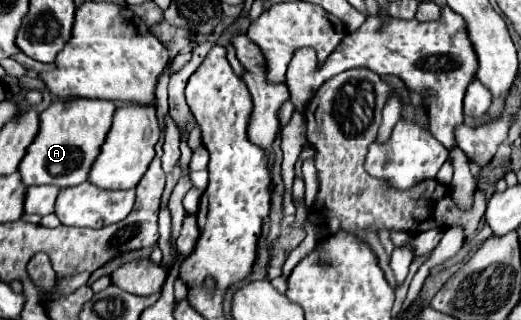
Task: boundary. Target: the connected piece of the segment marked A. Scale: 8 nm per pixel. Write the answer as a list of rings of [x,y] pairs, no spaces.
[[[73,98],[65,102],[53,102],[47,110],[39,114],[39,132],[19,164],[23,184],[51,184],[59,188],[69,188],[85,182],[91,164],[97,158],[99,148],[111,128],[113,112],[115,104],[111,100]]]

